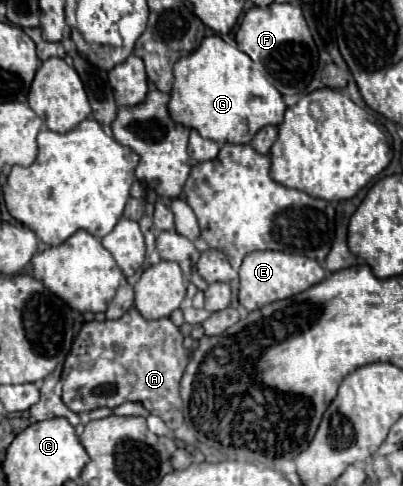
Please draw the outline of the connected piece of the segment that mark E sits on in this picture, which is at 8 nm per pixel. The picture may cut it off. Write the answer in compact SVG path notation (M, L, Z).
M262 250L262 252L250 252L242 266L240 266L240 304L252 312L260 310L262 306L268 306L270 302L290 298L294 294L300 294L308 290L310 286L322 282L326 278L326 270L312 258L300 256L300 254L286 254L286 252L274 252L274 250Z

